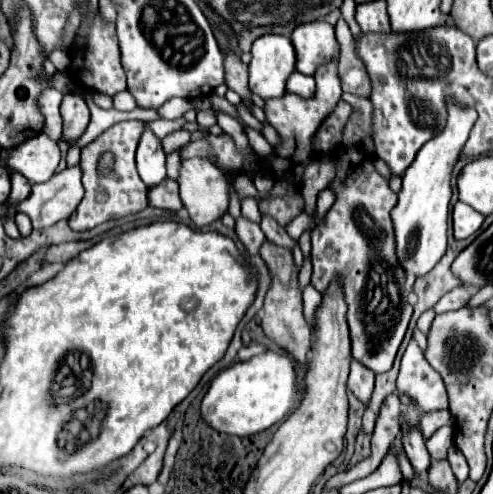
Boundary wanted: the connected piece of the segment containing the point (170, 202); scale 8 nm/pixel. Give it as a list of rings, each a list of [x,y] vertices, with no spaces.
[[[165,178],[163,184],[157,184],[157,186],[151,186],[149,192],[147,192],[147,198],[149,198],[149,206],[155,206],[155,208],[163,208],[163,210],[181,210],[181,200],[179,200],[179,188],[177,188],[177,182],[171,180],[171,178]]]

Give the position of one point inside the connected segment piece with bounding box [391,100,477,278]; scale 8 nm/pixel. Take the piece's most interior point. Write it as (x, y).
(420, 218)

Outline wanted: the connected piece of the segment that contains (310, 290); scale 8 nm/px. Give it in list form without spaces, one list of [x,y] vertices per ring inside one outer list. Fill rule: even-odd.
[[[307,284],[303,290],[303,304],[305,304],[305,320],[309,322],[309,326],[313,326],[313,314],[321,304],[321,292],[317,292],[311,284]]]

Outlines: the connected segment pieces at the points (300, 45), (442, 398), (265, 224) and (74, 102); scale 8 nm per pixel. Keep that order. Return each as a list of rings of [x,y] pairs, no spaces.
[[[327,22],[299,24],[291,32],[291,44],[295,48],[295,70],[301,74],[313,74],[319,64],[325,64],[337,56],[335,30]]]
[[[415,340],[409,342],[401,358],[397,392],[407,394],[411,398],[411,406],[407,406],[403,412],[403,422],[411,424],[411,428],[419,428],[419,420],[423,414],[449,408],[443,380],[439,372],[435,372],[427,364]]]
[[[263,214],[259,226],[261,226],[261,230],[265,232],[267,240],[271,240],[273,244],[279,244],[279,246],[283,246],[283,248],[293,248],[293,246],[295,246],[295,240],[289,238],[289,234],[285,232],[285,228],[279,226],[271,216]]]
[[[77,94],[63,96],[61,118],[63,118],[63,140],[75,142],[89,124],[89,108],[85,100]]]

